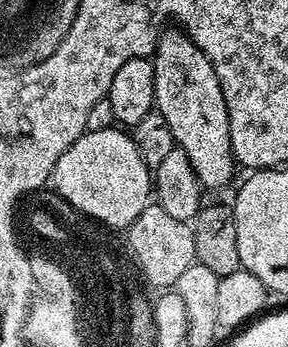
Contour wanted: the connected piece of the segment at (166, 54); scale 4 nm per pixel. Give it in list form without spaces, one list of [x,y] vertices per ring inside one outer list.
[[[165,29],[158,34],[155,50],[151,55],[153,68],[155,69],[155,109],[167,121],[167,129],[171,129],[171,137],[174,144],[187,153],[187,159],[191,161],[191,167],[199,177],[202,188],[225,187],[233,179],[233,167],[235,160],[231,149],[231,133],[229,132],[229,118],[227,117],[227,105],[223,97],[223,89],[219,85],[219,77],[215,77],[215,69],[211,61],[191,41],[191,37],[180,29],[169,31]]]

